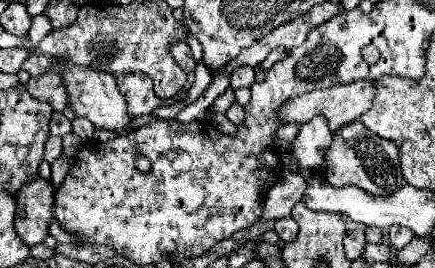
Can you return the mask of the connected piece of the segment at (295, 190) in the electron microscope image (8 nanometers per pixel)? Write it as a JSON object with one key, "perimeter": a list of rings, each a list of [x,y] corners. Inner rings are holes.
{"perimeter":[[[283,171],[277,177],[277,183],[267,193],[267,199],[263,205],[263,215],[259,217],[259,221],[289,217],[293,205],[297,201],[301,201],[305,189],[307,189],[307,183],[303,181],[301,175],[295,175],[291,171]]]}

